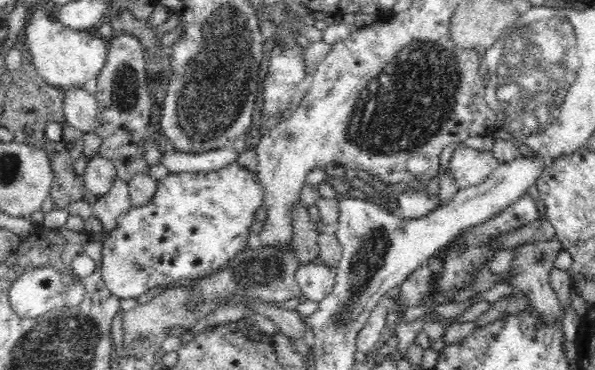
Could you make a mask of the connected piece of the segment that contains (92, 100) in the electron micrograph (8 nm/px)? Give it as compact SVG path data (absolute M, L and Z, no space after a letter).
M71 87L65 91L63 114L67 124L79 132L92 132L92 126L98 115L99 104L96 97L82 87Z

